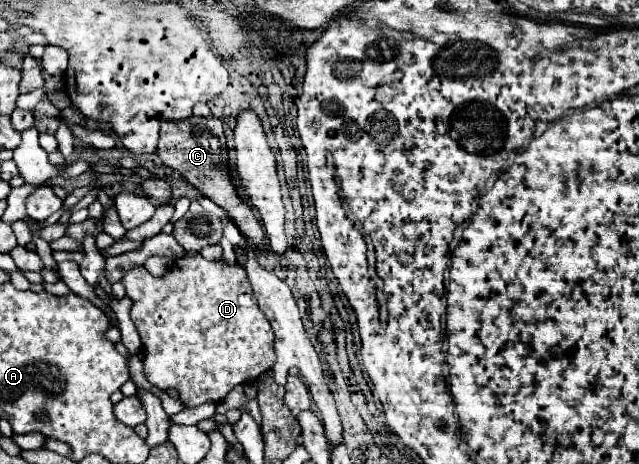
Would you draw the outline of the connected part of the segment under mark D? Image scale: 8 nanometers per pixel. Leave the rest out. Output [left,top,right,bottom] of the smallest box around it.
[120,254,274,408]

